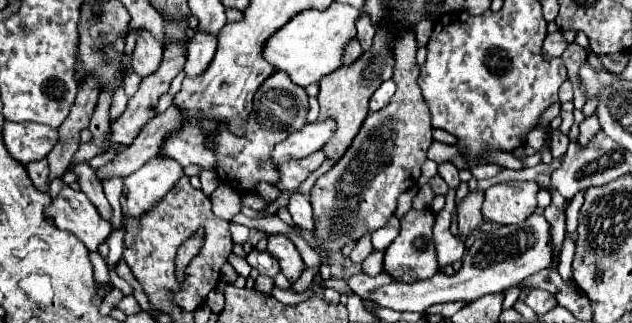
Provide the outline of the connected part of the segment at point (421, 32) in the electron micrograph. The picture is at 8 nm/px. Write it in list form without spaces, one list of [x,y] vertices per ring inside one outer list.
[[[421,21],[417,27],[415,27],[415,39],[417,39],[417,47],[425,47],[429,37],[431,37],[431,31],[433,31],[433,21]]]

